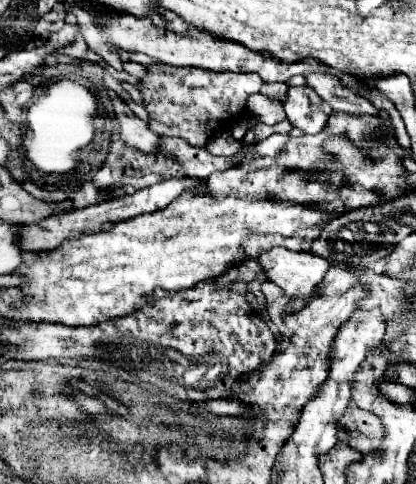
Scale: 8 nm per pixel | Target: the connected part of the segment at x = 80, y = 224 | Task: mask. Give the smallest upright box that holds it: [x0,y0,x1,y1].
[22,177,198,251]

